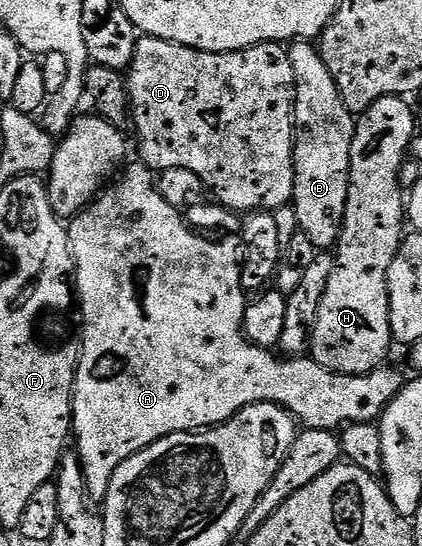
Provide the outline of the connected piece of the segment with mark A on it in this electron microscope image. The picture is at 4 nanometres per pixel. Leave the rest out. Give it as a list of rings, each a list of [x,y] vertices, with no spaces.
[[[139,161],[133,163],[133,167],[125,166],[119,178],[107,189],[101,190],[100,194],[67,224],[68,243],[72,246],[72,259],[76,263],[74,282],[82,316],[82,330],[79,332],[80,360],[76,366],[76,380],[72,390],[72,435],[74,447],[76,443],[74,451],[84,474],[84,485],[88,490],[89,500],[104,500],[114,469],[118,469],[122,461],[146,449],[154,441],[179,431],[202,431],[209,427],[218,427],[227,419],[235,417],[243,407],[255,403],[277,403],[292,415],[297,424],[307,429],[336,431],[350,423],[376,423],[388,402],[403,389],[405,376],[400,376],[394,368],[388,367],[389,365],[381,365],[367,375],[343,375],[318,365],[311,357],[281,357],[275,350],[251,343],[244,335],[246,292],[240,283],[241,240],[236,237],[207,239],[209,237],[207,234],[193,230],[182,214],[181,208],[170,205],[170,202],[162,197],[157,187],[157,176],[152,168],[144,166]]]

